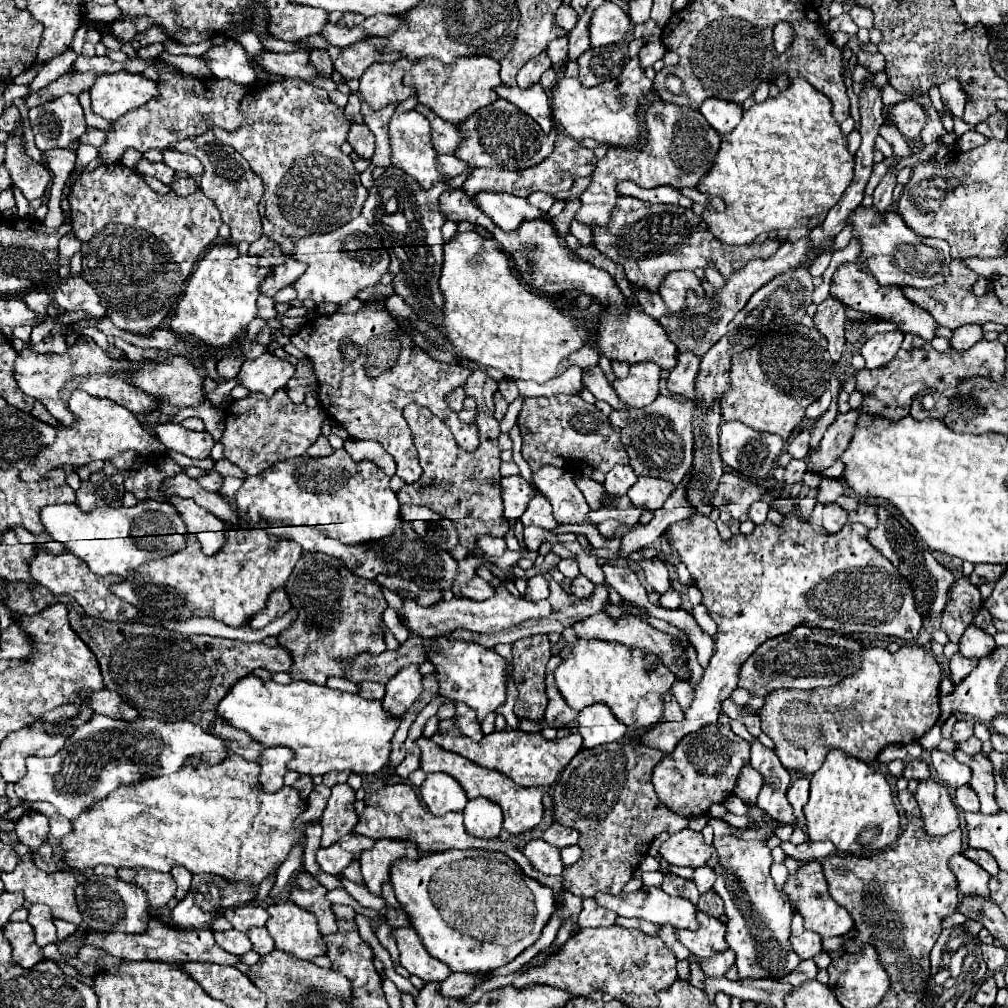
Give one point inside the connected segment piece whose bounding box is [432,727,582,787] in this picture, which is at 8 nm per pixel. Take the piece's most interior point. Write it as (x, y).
(528, 759)

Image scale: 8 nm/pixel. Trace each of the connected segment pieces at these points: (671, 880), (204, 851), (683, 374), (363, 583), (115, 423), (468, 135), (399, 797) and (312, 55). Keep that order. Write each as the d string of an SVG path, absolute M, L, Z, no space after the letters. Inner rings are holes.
M670 873L664 875L662 891L668 893L668 895L672 895L672 897L684 897L684 899L688 899L694 905L698 903L698 897L700 897L694 881L686 881L686 879L680 879L680 877L670 875Z
M228 755L222 763L218 765L206 765L206 763L200 763L198 767L192 767L190 763L186 763L180 771L176 773L170 773L170 775L160 775L160 777L150 777L150 779L142 779L138 783L132 783L132 785L122 785L118 787L116 791L112 791L106 799L98 801L98 803L92 803L80 817L72 819L72 833L62 837L60 839L60 845L64 849L64 863L72 869L94 869L96 865L114 865L116 869L120 867L148 867L148 869L154 869L154 871L162 871L162 873L168 873L172 865L184 865L190 873L214 873L214 875L222 875L230 881L242 881L244 877L250 879L254 885L260 885L268 875L270 871L278 871L278 867L284 863L284 859L288 857L290 849L294 847L296 839L302 837L300 831L296 831L292 827L292 821L306 809L306 805L300 801L300 795L298 791L294 791L294 787L282 787L280 791L276 793L264 793L258 785L258 763L250 763L238 755Z
M686 353L678 357L676 367L670 371L668 375L668 391L670 393L678 393L686 399L694 399L694 383L696 383L696 375L698 375L698 363L700 359L694 359L694 355Z
M304 553L298 559L298 563L286 583L286 591L290 595L292 607L298 609L298 619L284 633L278 635L278 641L282 647L290 649L290 653L294 655L294 667L290 669L292 681L308 681L308 683L324 685L328 677L344 677L344 669L340 667L338 659L348 661L350 657L354 657L362 651L370 651L372 655L386 651L380 623L382 623L382 613L388 603L386 603L380 587L374 581L352 575L342 565L342 561L338 561L330 555L324 555L324 553Z
M72 391L68 409L76 415L76 421L70 427L58 427L56 439L50 445L50 451L60 457L62 463L70 463L74 467L88 465L92 461L104 461L112 459L114 455L134 449L142 455L162 455L166 449L164 445L150 435L148 431L142 429L140 421L122 405L110 401L110 399L100 399L92 397L84 391Z
M506 99L494 101L490 107L478 109L476 115L470 115L466 121L458 123L458 131L464 135L464 141L456 149L456 157L466 161L470 167L486 167L486 169L528 169L538 165L542 159L550 155L554 149L554 139L560 129L554 123L554 131L546 135L534 119L520 111Z
M396 783L396 785L386 785L384 789L380 789L378 793L374 793L368 801L366 801L366 807L364 807L364 813L360 815L360 821L358 825L354 827L354 831L358 835L364 835L364 837L370 837L370 839L412 839L416 845L418 845L418 851L422 853L436 853L436 851L448 851L448 849L460 849L460 851L466 851L466 849L486 849L486 851L500 851L504 855L508 855L514 863L518 863L518 867L522 867L522 871L538 881L540 885L544 887L550 887L554 891L554 899L556 899L556 913L560 915L560 921L566 923L568 919L572 919L572 935L576 935L580 931L580 925L578 925L578 913L582 909L582 899L572 895L568 889L564 889L562 885L562 877L556 875L556 877L550 877L550 875L542 875L538 873L534 867L530 867L528 859L522 855L520 849L516 849L512 843L508 841L502 841L500 837L496 839L478 839L478 837L472 837L470 833L466 833L466 827L464 827L464 817L462 813L454 811L454 813L446 813L442 817L434 817L426 811L426 807L422 807L422 801L416 797L416 793L412 791L410 785L406 783Z
M312 49L312 51L308 53L308 61L310 61L310 65L318 71L320 77L330 77L332 71L334 71L332 59L330 59L330 55L328 55L326 49Z

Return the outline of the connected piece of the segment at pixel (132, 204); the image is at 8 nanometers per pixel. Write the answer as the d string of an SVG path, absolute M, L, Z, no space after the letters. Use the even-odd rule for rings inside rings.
M122 163L82 171L68 195L68 203L72 209L70 221L74 233L82 241L82 277L96 287L100 303L116 327L142 335L158 329L172 315L172 307L178 305L182 297L180 291L184 291L188 279L184 263L194 265L214 243L218 227L222 225L218 207L200 189L188 197L178 197L174 193L158 195L134 169Z

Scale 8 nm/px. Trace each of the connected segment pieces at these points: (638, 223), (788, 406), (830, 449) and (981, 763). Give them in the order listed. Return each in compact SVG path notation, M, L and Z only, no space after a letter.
M618 197L618 207L614 207L610 227L594 231L594 237L594 247L614 263L620 263L634 287L646 287L650 291L658 289L662 275L676 269L694 271L696 267L714 267L724 279L728 279L732 271L742 269L750 259L766 259L784 243L784 239L780 241L776 237L766 239L764 243L730 247L714 239L706 227L706 221L692 209L678 205L652 205L636 197Z
M788 325L760 337L750 349L732 355L730 389L722 395L722 419L738 419L756 431L770 431L784 439L804 419L804 409L830 383L832 359L826 337L804 325Z
M858 411L840 413L836 417L836 421L824 433L818 449L810 453L808 471L820 473L820 471L824 471L826 467L830 467L836 461L836 457L846 449L846 443L850 443L850 435L854 431L856 417L858 417Z
M954 749L954 757L968 765L972 769L972 779L970 779L970 787L976 791L978 799L980 799L980 811L982 813L994 813L998 811L996 803L994 803L994 775L992 775L992 763L982 755L966 755L960 749Z

